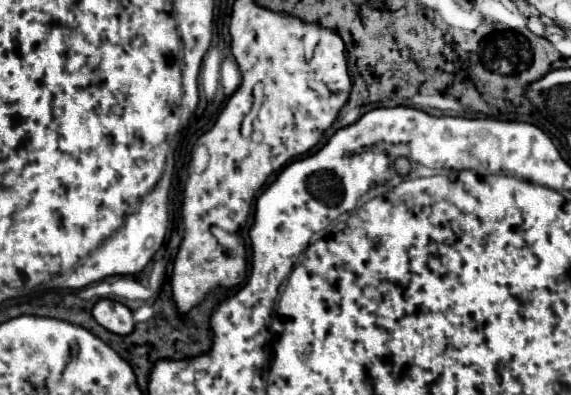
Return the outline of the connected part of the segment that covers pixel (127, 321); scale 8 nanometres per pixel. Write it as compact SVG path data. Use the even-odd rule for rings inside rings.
M99 300L95 306L93 306L93 316L95 320L107 328L109 332L115 332L115 334L131 334L133 332L133 316L131 316L131 310L117 302L117 300Z

